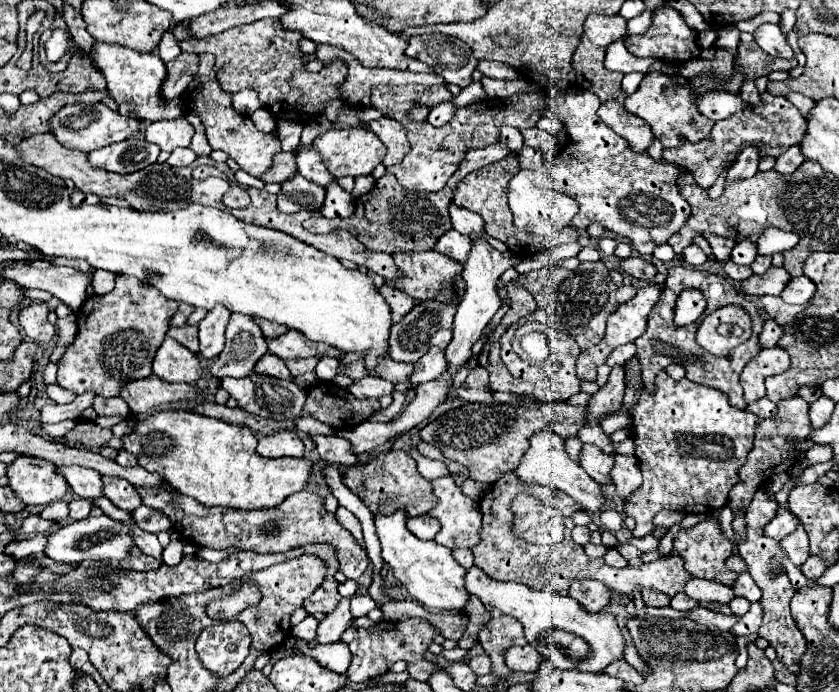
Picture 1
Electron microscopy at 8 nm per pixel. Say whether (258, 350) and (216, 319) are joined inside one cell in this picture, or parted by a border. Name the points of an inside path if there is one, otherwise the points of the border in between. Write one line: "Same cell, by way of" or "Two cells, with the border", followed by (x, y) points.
Two cells, with the border (210, 360), (215, 359), (223, 351), (224, 341), (226, 337), (226, 329), (228, 326), (228, 321), (231, 319), (232, 313)

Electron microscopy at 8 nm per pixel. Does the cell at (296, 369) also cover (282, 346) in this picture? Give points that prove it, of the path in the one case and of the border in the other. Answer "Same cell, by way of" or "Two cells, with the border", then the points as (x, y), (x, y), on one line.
Two cells, with the border (285, 361), (287, 361), (288, 359), (308, 358), (313, 356), (318, 356), (320, 359)

